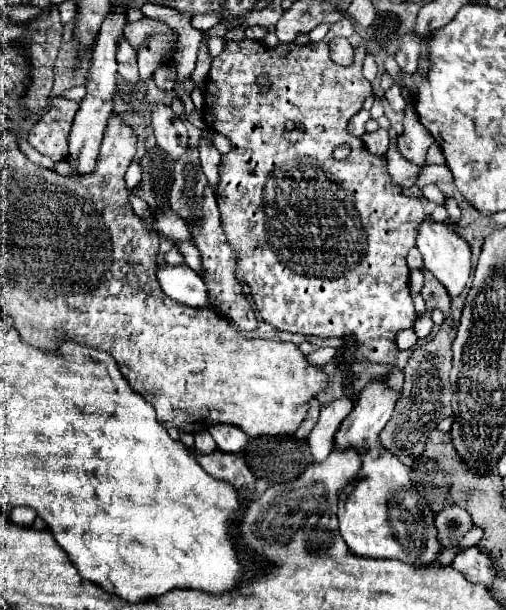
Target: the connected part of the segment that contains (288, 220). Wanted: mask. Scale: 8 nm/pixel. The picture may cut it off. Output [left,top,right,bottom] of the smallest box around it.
[203,18,425,366]

